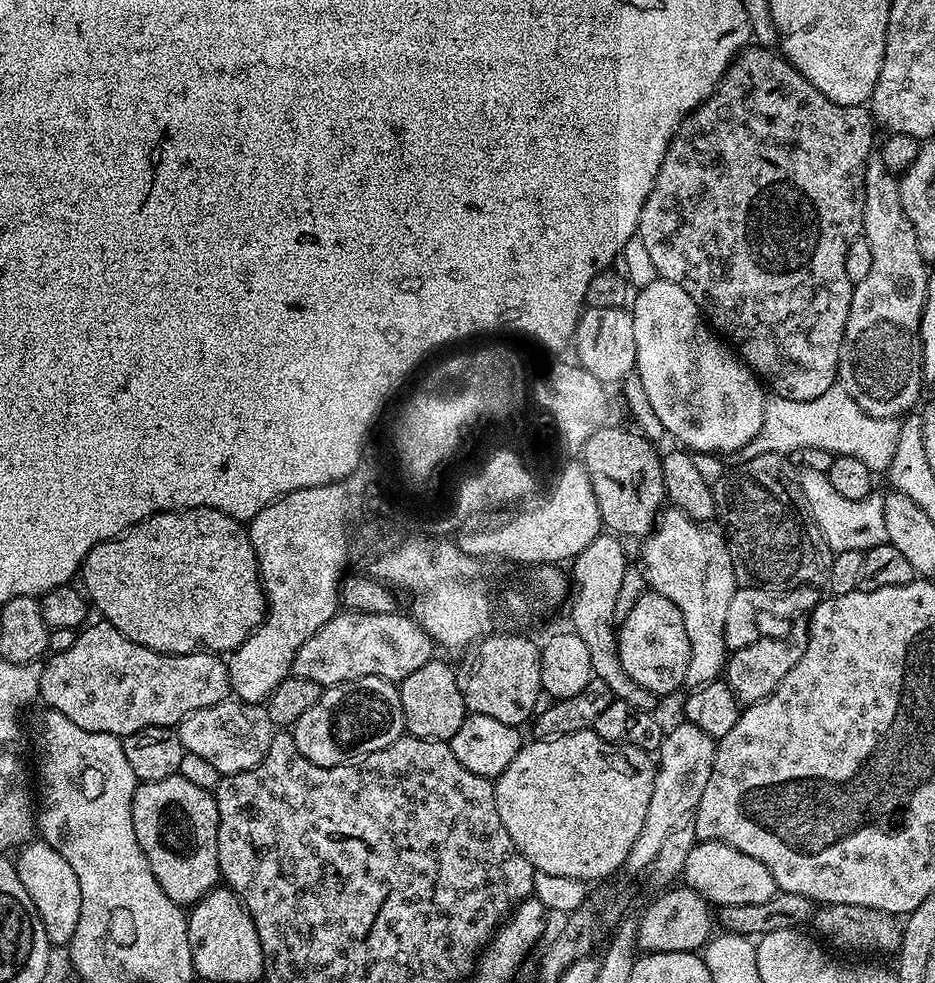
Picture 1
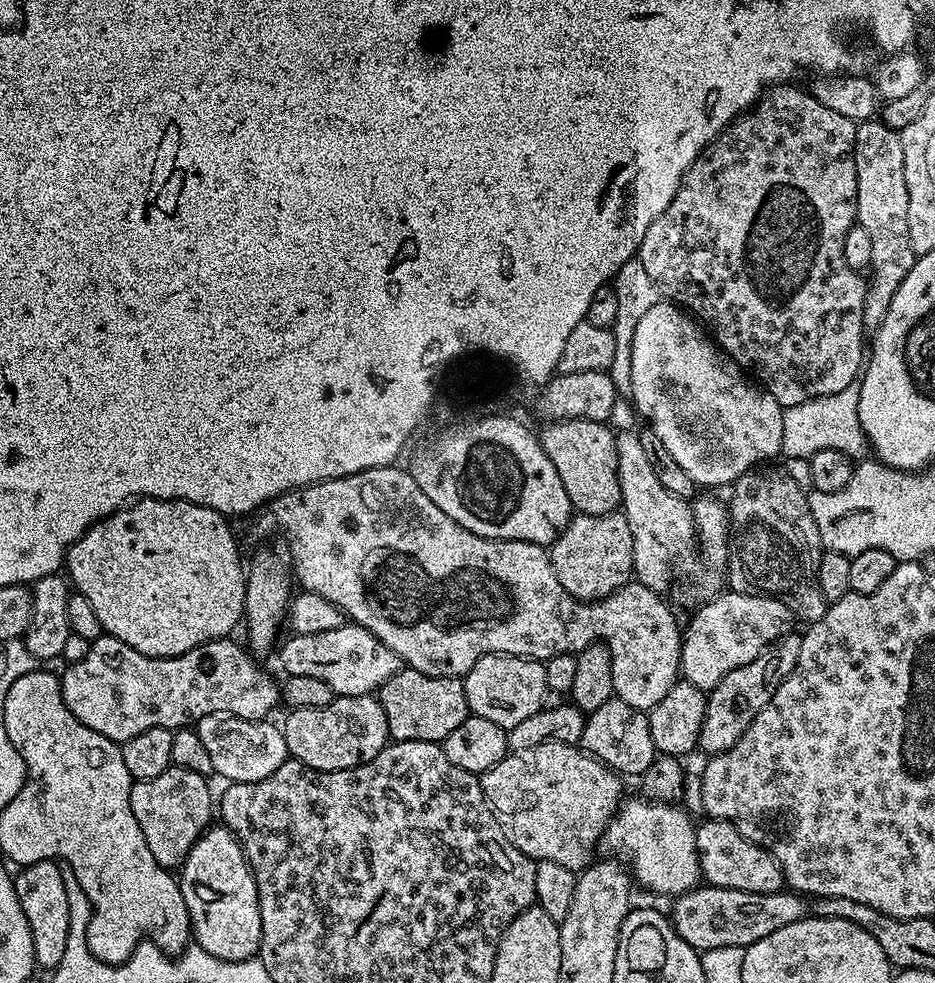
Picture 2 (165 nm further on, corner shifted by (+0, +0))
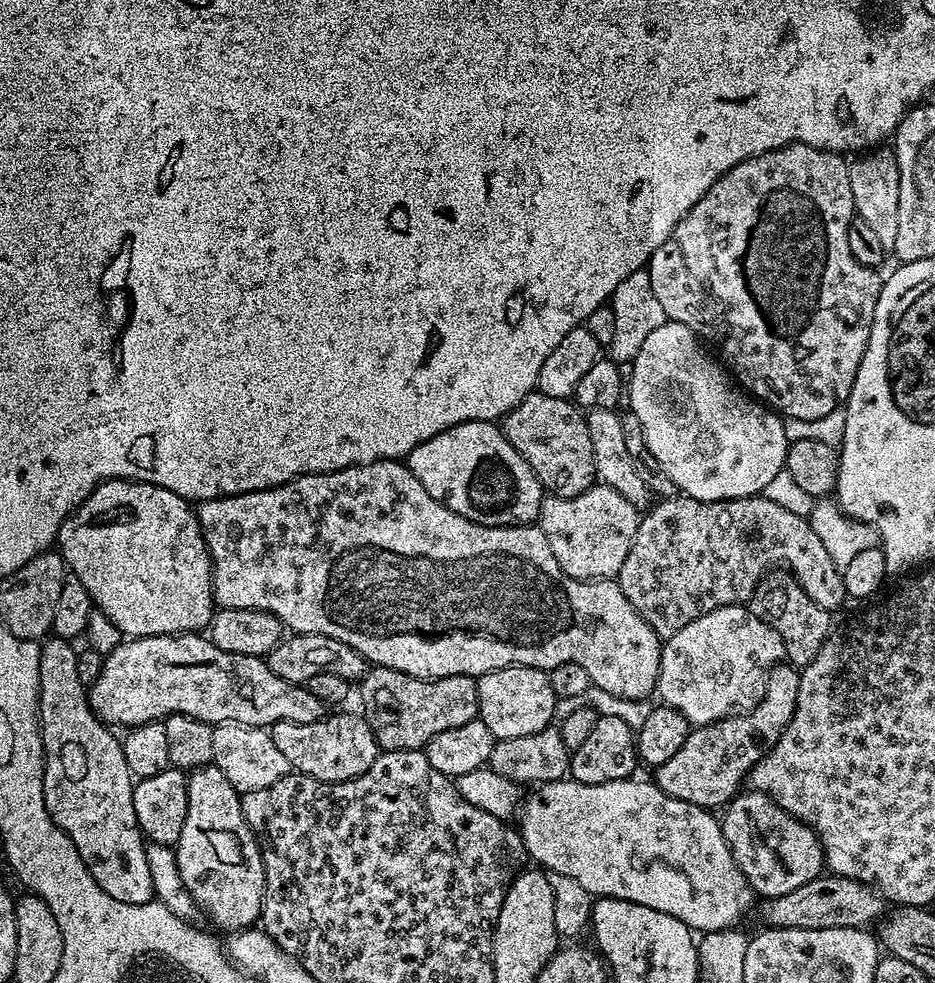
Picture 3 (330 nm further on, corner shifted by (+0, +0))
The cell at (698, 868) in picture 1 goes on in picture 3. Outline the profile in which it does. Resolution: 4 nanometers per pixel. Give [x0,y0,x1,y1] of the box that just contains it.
[720,790,825,897]

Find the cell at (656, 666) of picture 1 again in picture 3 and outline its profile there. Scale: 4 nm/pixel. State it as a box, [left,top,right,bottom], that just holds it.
[196,460,662,700]

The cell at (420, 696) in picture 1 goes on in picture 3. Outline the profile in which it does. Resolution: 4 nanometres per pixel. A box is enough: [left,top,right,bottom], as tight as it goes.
[359,666,480,752]

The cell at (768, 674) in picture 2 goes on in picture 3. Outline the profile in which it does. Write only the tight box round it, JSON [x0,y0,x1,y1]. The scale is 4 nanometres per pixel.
[654,664,800,810]

